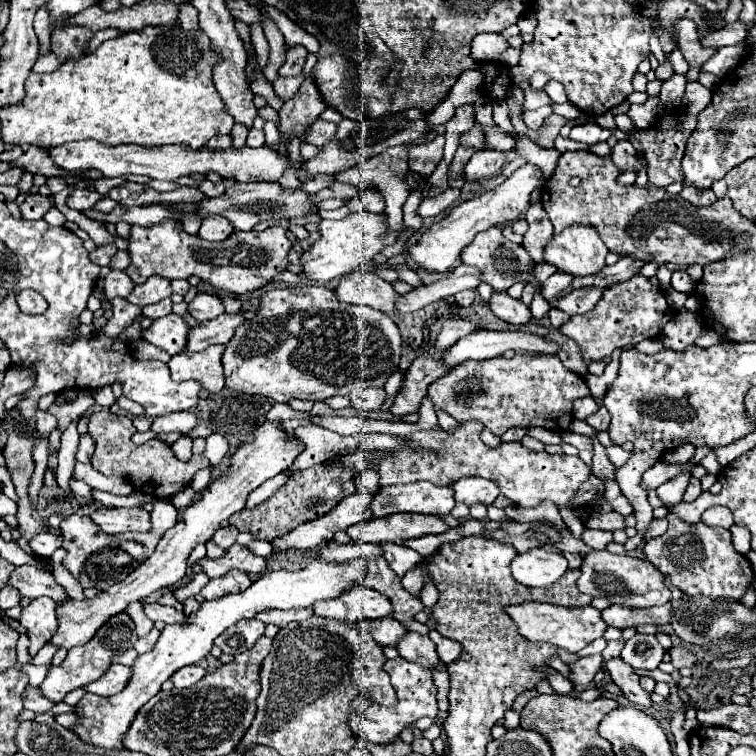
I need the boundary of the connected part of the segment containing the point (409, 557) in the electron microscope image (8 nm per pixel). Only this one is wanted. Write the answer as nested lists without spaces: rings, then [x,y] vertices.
[[[378,544],[378,546],[382,548],[384,560],[398,576],[404,576],[408,570],[412,570],[422,562],[422,556],[410,546],[404,544]]]

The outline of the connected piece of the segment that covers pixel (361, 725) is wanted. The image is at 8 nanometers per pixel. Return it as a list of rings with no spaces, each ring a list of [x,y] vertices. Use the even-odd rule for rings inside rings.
[[[396,658],[396,660],[386,660],[384,670],[390,674],[392,686],[394,686],[396,696],[398,696],[398,704],[394,708],[384,708],[384,706],[378,706],[374,702],[368,702],[366,698],[358,696],[354,700],[354,704],[352,704],[354,716],[348,722],[350,728],[354,730],[354,734],[358,738],[364,738],[364,740],[376,742],[376,744],[388,744],[388,742],[392,742],[392,738],[398,736],[400,730],[404,730],[410,722],[416,722],[422,716],[430,716],[430,718],[438,716],[436,686],[434,686],[432,672],[426,666],[408,662],[404,658]]]

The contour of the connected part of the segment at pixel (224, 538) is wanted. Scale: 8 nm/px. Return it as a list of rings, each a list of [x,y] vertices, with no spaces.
[[[224,526],[224,528],[220,528],[220,530],[216,530],[216,534],[214,534],[214,542],[220,546],[220,548],[224,548],[224,550],[228,550],[234,542],[236,542],[236,536],[240,534],[240,530],[236,530],[236,526]]]

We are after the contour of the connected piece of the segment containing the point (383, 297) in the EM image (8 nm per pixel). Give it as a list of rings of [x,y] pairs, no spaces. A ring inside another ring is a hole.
[[[356,270],[356,272],[340,278],[336,296],[340,302],[370,306],[370,308],[380,310],[390,316],[398,314],[396,302],[400,298],[400,294],[392,288],[392,284],[388,284],[380,276],[370,274],[366,270]]]

